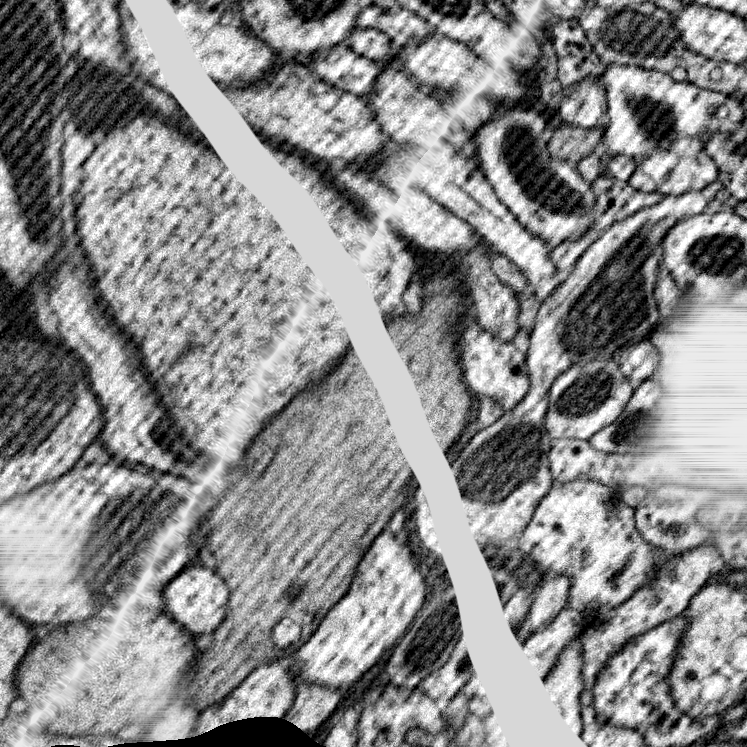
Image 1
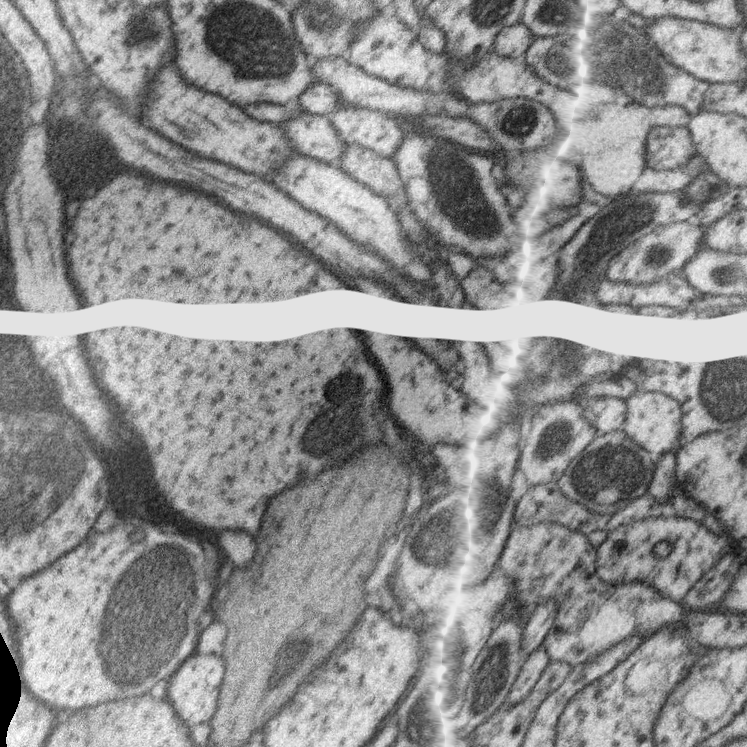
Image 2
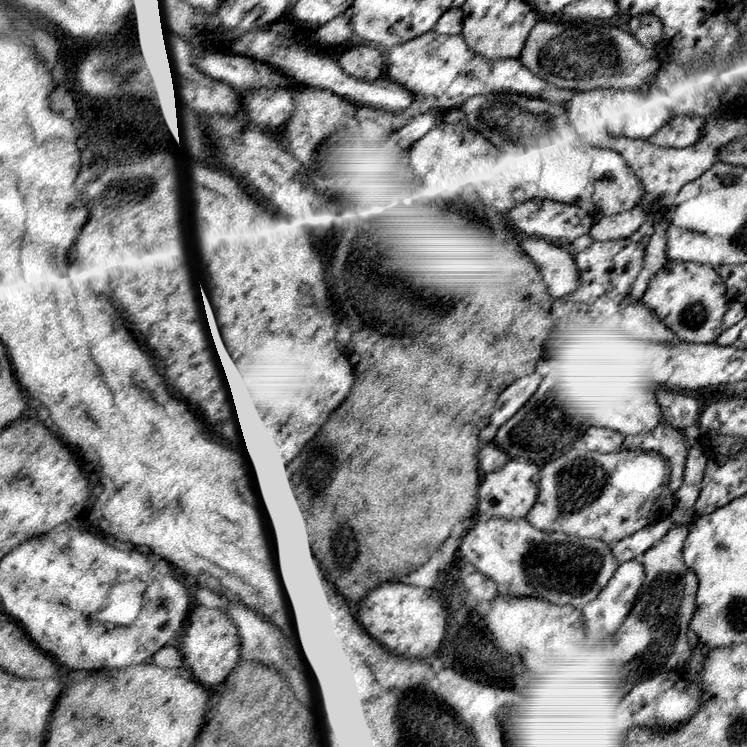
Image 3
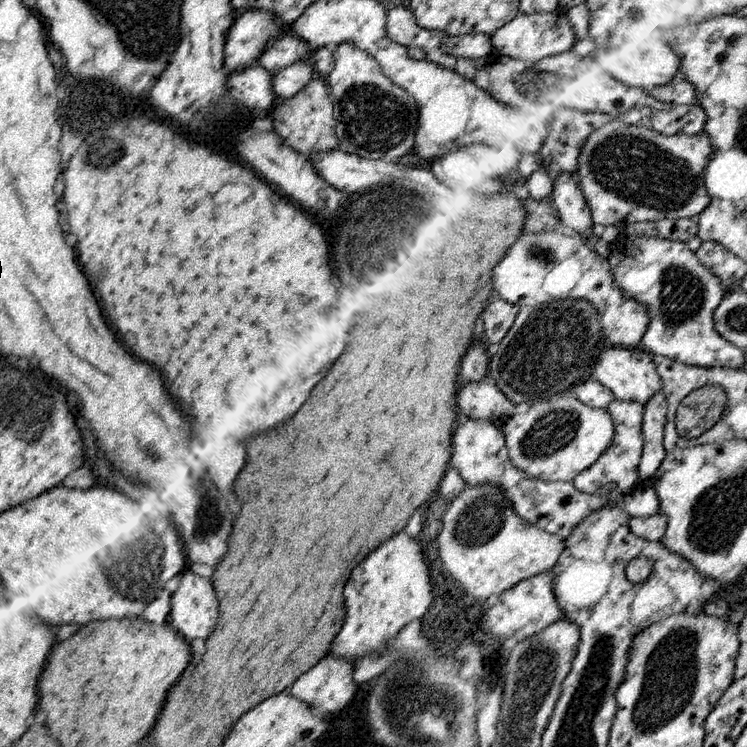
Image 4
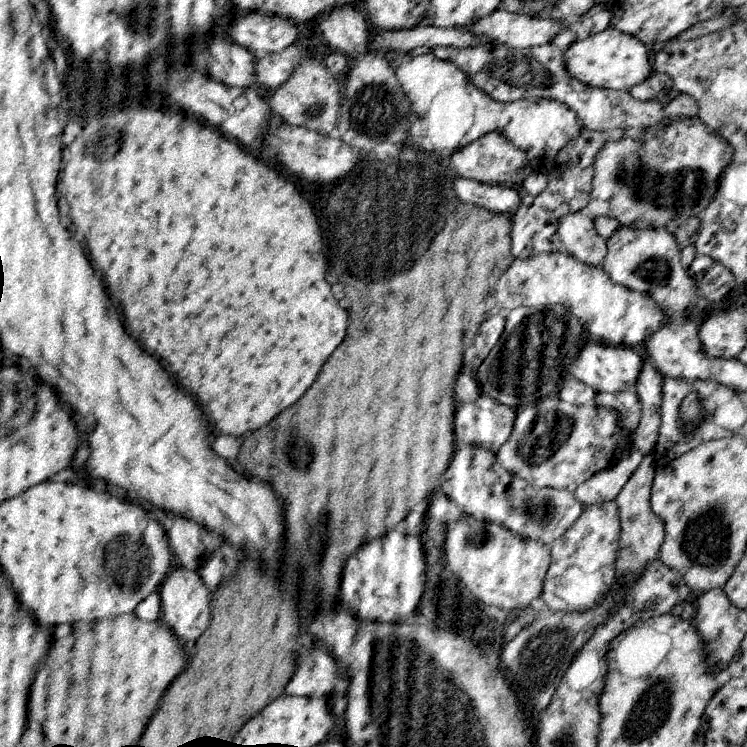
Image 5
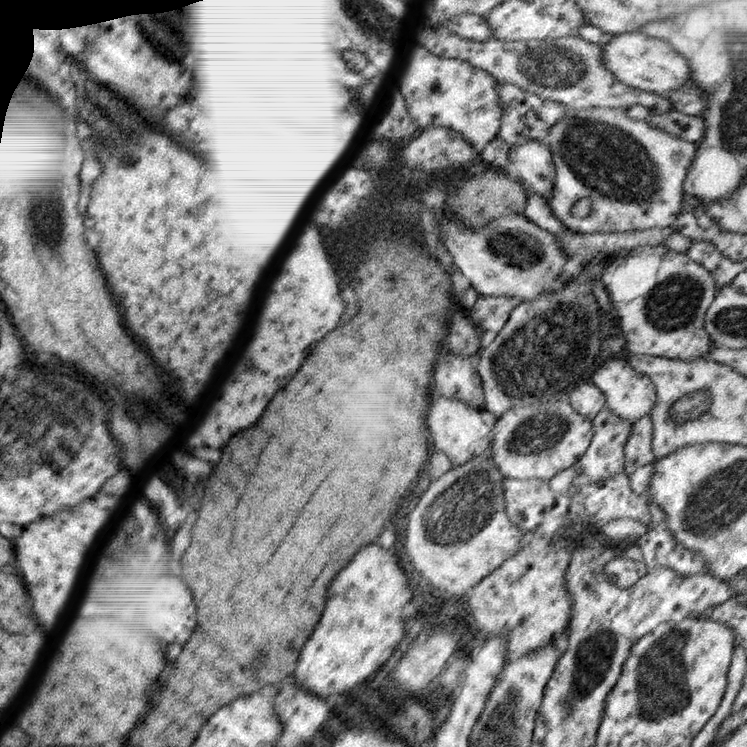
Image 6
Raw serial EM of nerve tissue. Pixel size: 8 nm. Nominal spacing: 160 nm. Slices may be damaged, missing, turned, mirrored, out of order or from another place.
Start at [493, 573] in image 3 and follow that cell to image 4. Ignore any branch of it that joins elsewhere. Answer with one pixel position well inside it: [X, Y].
[481, 455]

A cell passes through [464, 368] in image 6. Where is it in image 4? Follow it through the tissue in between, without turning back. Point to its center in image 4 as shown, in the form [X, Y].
[484, 401]

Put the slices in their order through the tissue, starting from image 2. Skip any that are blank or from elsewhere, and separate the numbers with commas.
2, 1, 6, 4, 5, 3

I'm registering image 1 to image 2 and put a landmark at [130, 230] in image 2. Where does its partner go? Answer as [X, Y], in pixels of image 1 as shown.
[145, 193]

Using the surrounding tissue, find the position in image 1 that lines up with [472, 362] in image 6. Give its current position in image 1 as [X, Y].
[521, 321]

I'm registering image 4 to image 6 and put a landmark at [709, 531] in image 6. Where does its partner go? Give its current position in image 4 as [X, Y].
[721, 528]

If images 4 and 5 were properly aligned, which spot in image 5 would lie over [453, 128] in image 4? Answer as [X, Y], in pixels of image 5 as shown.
[459, 122]

